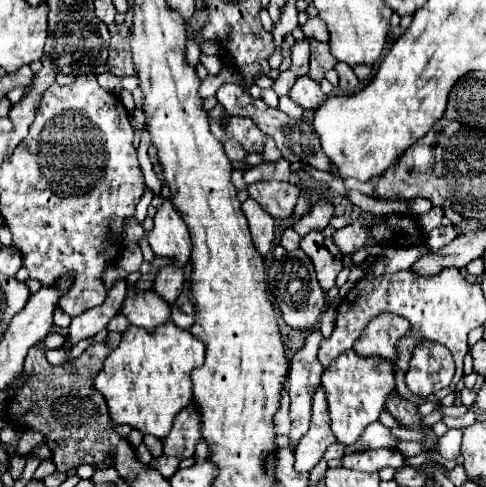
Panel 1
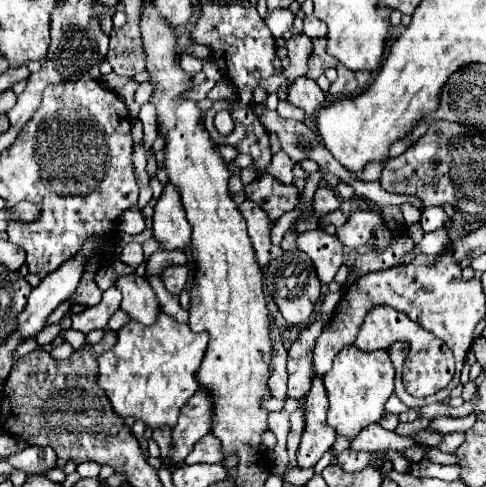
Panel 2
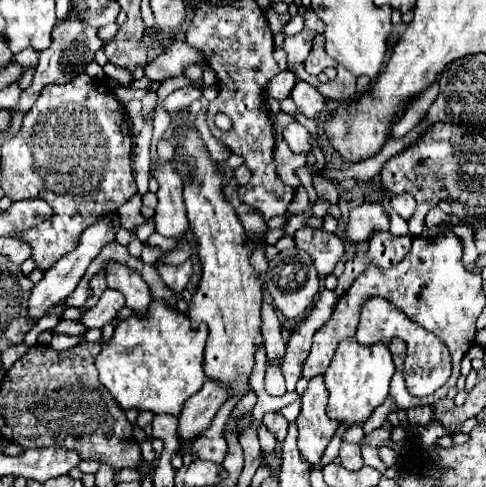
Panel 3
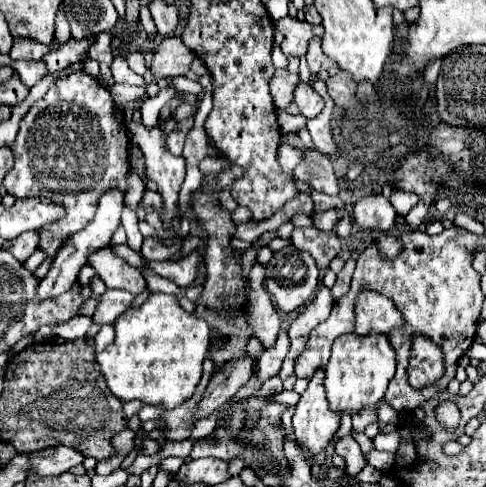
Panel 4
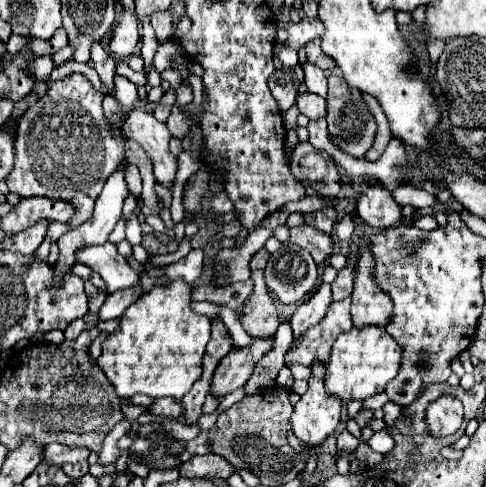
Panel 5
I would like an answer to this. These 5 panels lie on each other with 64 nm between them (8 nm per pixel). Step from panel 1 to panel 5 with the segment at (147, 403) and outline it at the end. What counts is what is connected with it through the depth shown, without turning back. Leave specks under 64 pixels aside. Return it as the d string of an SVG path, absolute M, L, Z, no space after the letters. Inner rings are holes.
M174 280L170 286L152 288L144 296L140 296L120 318L120 326L102 346L102 354L96 360L104 370L108 380L112 382L116 394L120 398L132 398L134 394L146 394L150 398L170 396L174 400L182 400L184 394L190 392L192 384L202 376L202 356L206 352L206 344L210 340L210 318L196 314L190 308L190 286L184 280Z

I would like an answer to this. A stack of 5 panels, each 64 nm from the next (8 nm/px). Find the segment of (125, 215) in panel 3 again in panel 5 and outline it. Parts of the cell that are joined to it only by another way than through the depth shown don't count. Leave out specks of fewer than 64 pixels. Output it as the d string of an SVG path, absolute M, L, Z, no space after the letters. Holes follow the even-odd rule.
M128 164L126 166L126 184L128 184L128 190L130 194L140 200L140 194L142 194L142 180L140 180L140 172L134 164Z

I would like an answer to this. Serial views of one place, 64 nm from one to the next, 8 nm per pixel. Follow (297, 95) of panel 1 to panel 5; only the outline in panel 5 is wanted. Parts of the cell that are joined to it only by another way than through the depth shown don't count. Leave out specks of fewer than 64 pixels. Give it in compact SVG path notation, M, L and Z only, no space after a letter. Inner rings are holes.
M312 92L298 94L296 96L296 106L310 120L318 120L318 118L322 118L326 114L326 100L320 98L318 94L312 94Z

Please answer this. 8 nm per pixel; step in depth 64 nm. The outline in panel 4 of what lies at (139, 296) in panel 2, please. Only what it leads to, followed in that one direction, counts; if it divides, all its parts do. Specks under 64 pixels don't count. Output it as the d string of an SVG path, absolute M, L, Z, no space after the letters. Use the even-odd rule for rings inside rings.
M108 246L94 252L88 258L88 264L96 270L96 274L106 282L108 288L120 288L130 292L134 298L144 292L146 280L140 270L128 266L122 258L118 258Z

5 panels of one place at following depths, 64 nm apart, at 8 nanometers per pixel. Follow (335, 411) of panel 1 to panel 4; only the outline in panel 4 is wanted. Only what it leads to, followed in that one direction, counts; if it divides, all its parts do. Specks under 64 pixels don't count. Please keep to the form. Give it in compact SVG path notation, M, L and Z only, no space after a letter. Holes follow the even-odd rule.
M344 334L334 342L330 362L326 364L324 370L326 370L324 386L330 408L354 416L364 406L378 404L384 398L388 382L396 372L394 348L390 346L388 338L382 334L370 334L366 338L358 334Z

